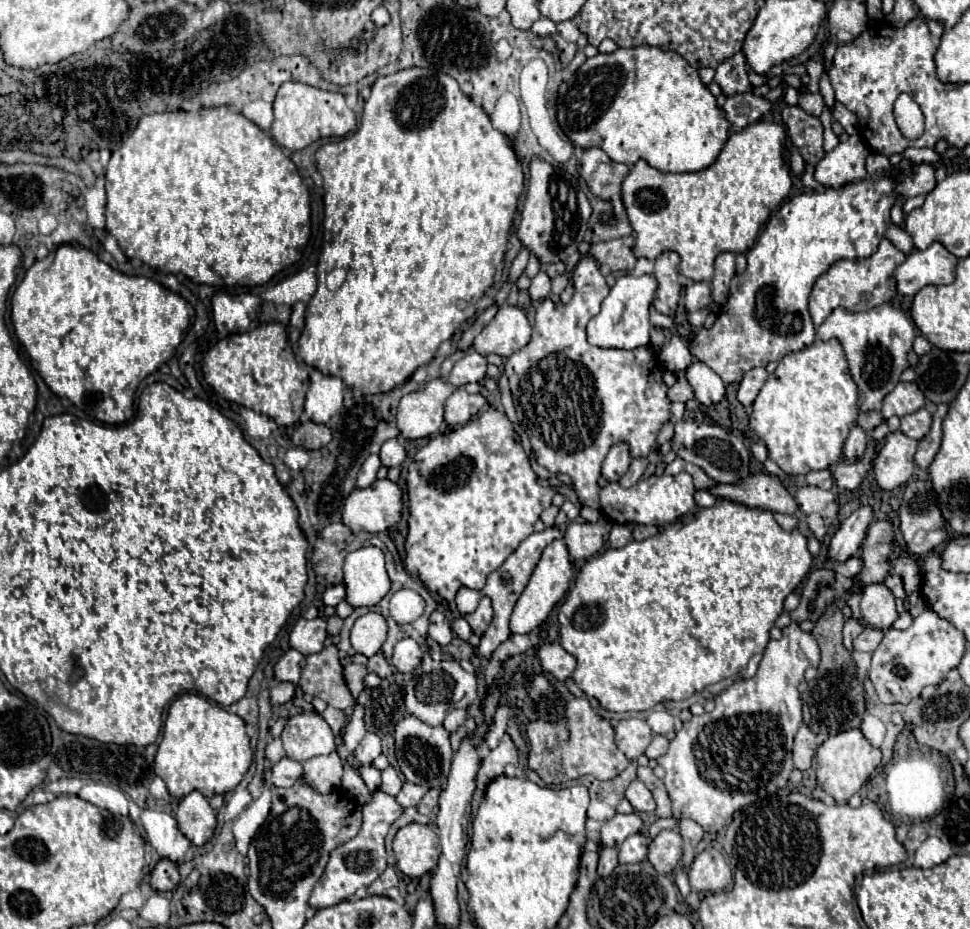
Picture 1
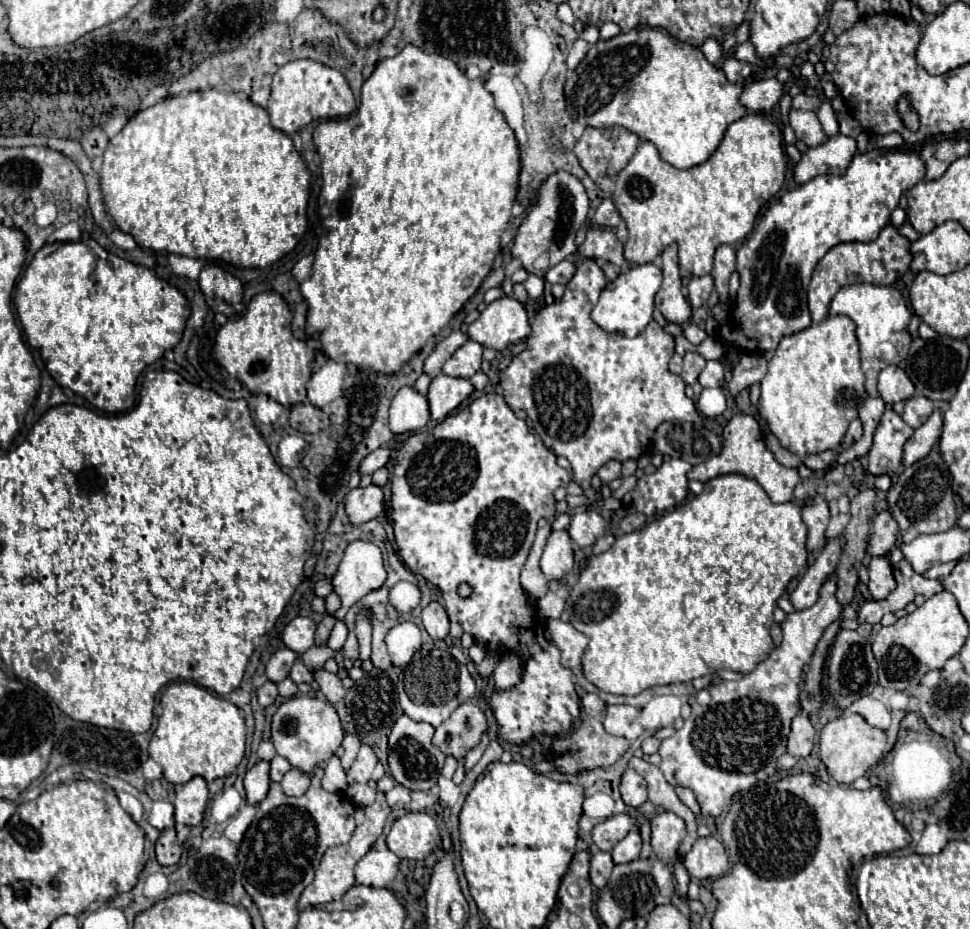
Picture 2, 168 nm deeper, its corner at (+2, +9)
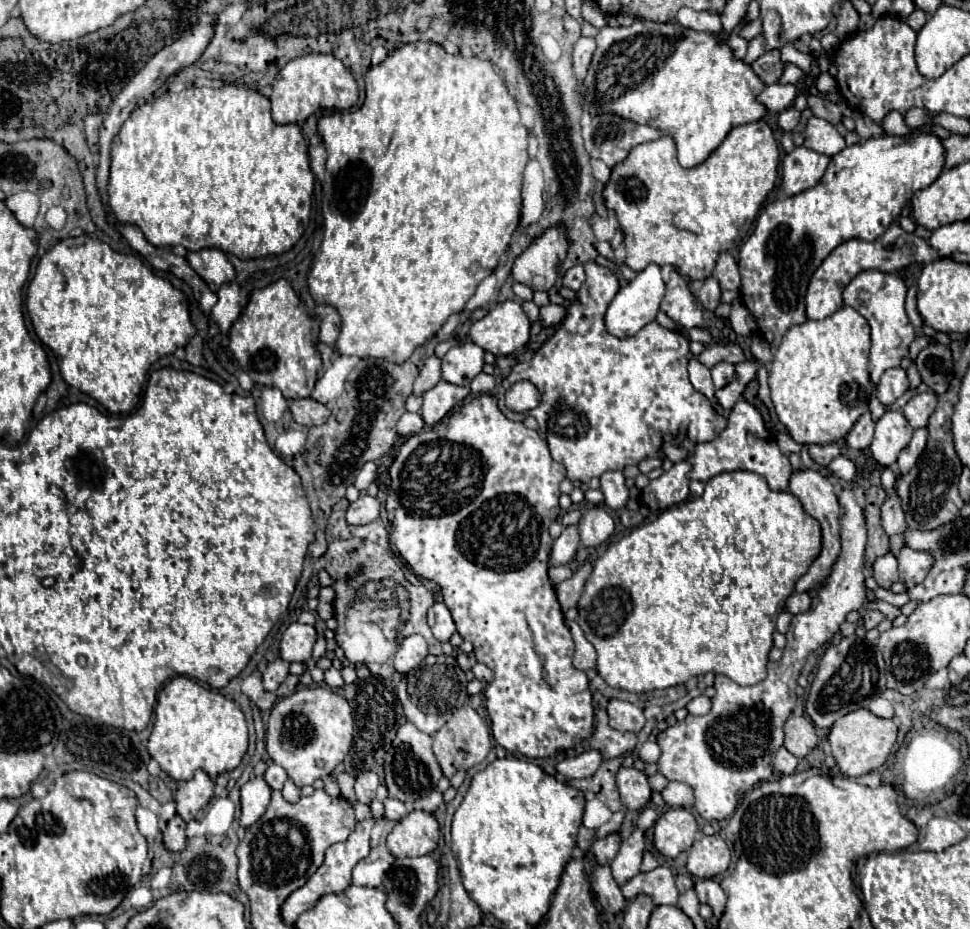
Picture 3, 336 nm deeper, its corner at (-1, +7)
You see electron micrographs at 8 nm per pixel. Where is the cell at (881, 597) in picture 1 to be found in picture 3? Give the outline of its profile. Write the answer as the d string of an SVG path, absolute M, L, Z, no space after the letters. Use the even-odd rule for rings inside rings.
M887 553L873 563L873 579L883 589L891 589L891 585L899 579L897 559L893 557L893 553Z

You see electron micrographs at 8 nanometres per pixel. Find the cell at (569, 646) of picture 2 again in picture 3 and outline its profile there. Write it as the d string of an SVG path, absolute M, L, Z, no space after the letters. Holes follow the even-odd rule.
M565 619L567 627L571 629L571 635L573 635L573 641L575 641L575 655L573 655L573 667L579 669L579 671L589 671L589 669L595 669L595 647L585 639L581 627L575 623L575 621L569 621Z

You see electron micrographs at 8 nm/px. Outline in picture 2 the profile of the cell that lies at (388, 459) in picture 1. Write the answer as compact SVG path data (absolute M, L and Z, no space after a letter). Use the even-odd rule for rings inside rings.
M376 449L360 463L358 473L360 475L372 475L376 469L384 467L388 463L388 459L390 459L390 449Z

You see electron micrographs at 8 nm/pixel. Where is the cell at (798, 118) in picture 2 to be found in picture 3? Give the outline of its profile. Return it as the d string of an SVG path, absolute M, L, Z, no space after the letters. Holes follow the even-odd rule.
M811 117L805 127L805 143L807 149L813 149L817 153L825 153L833 157L835 153L845 149L845 139L835 131L835 127L819 117Z

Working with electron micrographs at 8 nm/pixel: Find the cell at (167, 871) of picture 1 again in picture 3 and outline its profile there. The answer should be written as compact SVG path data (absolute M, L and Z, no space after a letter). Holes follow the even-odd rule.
M175 815L165 831L163 831L163 845L167 851L173 851L173 853L181 853L185 849L185 843L187 843L187 837L185 837L185 821Z

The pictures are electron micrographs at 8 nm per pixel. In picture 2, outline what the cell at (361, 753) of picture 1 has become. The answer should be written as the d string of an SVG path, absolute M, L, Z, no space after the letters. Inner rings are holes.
M360 747L356 761L354 761L352 769L348 771L348 783L350 785L352 783L368 783L376 763L378 763L378 759L376 759L372 747Z

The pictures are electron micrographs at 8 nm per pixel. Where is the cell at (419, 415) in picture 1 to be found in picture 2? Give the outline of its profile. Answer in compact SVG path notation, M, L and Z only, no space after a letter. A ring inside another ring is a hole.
M402 387L390 405L390 431L410 433L426 427L430 419L428 399L418 395L412 387Z

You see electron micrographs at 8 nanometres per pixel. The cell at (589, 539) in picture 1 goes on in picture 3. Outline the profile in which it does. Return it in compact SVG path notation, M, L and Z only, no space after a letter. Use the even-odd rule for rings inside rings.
M591 507L579 521L579 535L585 547L597 547L613 533L613 519L603 507Z

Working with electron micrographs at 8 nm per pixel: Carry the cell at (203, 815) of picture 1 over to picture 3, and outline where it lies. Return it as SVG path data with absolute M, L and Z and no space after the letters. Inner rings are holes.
M197 771L195 777L189 781L181 781L177 787L177 793L175 793L177 815L185 823L193 821L195 815L211 801L213 789L215 789L215 783L203 771Z

